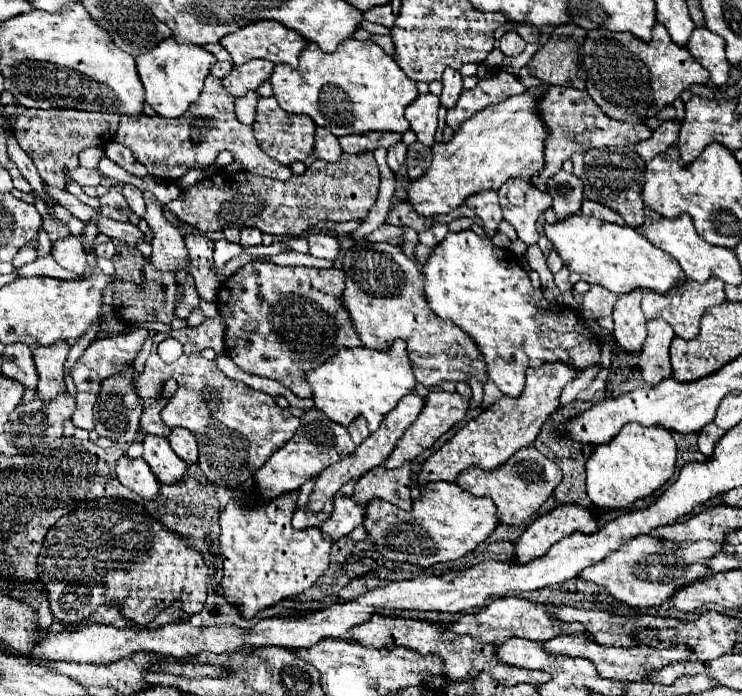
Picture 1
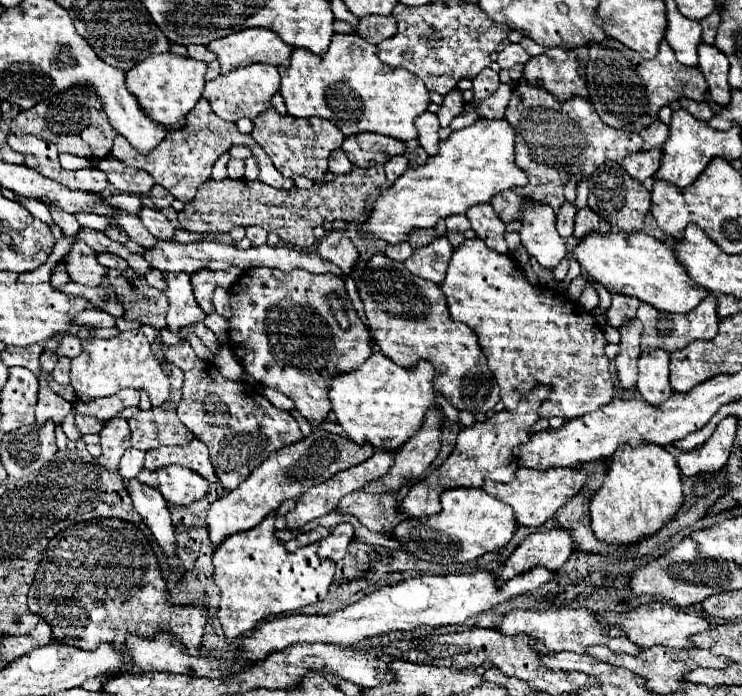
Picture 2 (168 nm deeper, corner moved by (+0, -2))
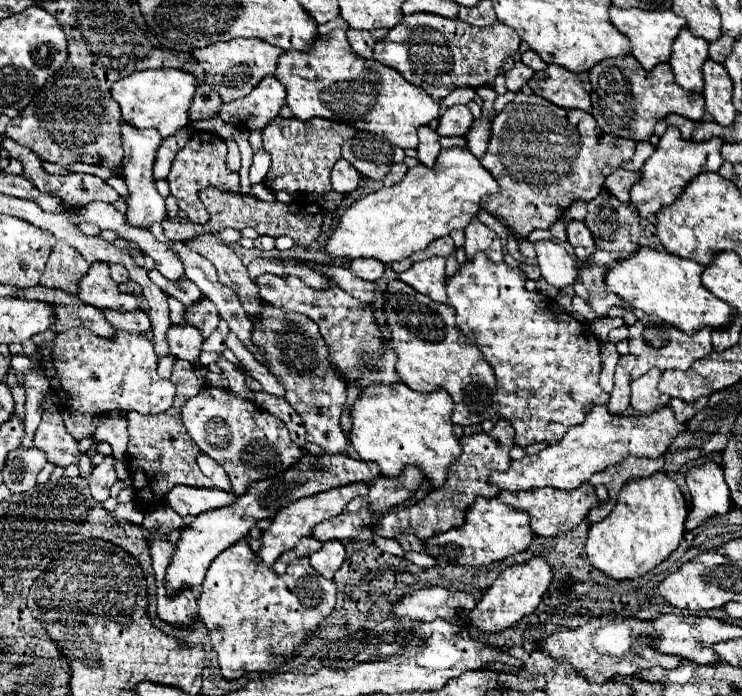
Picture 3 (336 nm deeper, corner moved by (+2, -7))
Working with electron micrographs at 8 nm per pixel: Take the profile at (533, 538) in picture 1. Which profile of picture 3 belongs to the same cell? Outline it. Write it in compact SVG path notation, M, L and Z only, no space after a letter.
M532 556L528 562L510 566L496 578L496 582L484 592L482 600L472 610L472 624L484 632L500 632L510 628L512 624L516 624L518 620L536 610L550 582L552 582L552 566L542 556Z

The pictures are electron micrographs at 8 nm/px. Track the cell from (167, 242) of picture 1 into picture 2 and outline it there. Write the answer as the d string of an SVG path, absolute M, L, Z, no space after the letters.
M164 273L164 279L168 283L168 291L164 293L170 301L170 309L166 315L168 329L172 333L178 333L180 329L204 321L204 311L198 307L192 285L190 285L190 275L188 273Z

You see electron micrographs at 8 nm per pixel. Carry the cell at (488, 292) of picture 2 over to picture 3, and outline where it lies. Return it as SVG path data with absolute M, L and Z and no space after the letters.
M478 252L476 258L466 260L460 270L448 278L446 294L448 304L456 308L456 326L472 344L480 348L488 364L496 374L496 394L498 402L506 408L500 408L500 416L510 420L516 430L514 442L528 446L534 442L546 440L548 444L560 442L564 432L584 422L586 406L608 404L608 394L600 390L600 340L590 332L586 322L576 320L566 314L552 298L542 296L540 292L528 292L524 288L526 276L520 268L508 268L504 262L492 262L484 252Z

